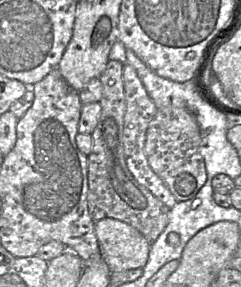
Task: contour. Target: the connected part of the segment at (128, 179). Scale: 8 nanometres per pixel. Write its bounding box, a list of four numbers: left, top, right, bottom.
[88,60,170,243]

